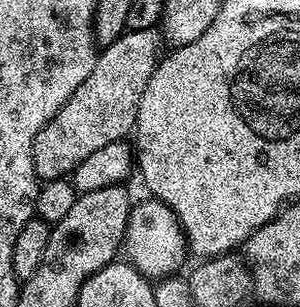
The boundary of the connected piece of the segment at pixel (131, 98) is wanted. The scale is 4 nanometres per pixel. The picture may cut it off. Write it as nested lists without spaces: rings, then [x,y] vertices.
[[[140,29],[125,30],[112,45],[101,48],[92,73],[84,77],[80,89],[64,101],[56,117],[52,117],[36,137],[34,168],[39,180],[67,178],[76,165],[96,153],[96,149],[104,149],[109,143],[121,143],[133,132],[140,97],[144,97],[144,89],[148,89],[148,81],[158,68],[162,47],[161,30]]]

